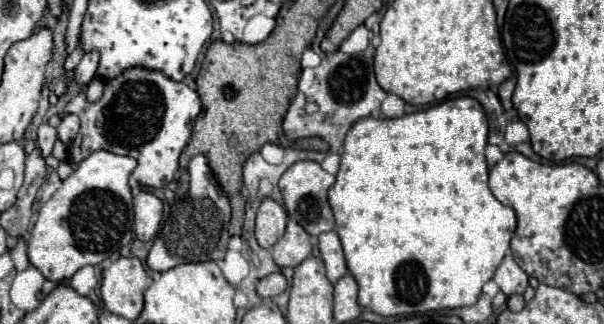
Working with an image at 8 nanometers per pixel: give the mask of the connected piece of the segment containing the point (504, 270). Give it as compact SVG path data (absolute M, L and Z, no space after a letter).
M508 254L502 264L498 266L496 274L494 274L494 282L498 284L498 288L506 294L506 296L514 296L514 294L524 294L524 290L528 288L528 274L516 264L516 260Z

